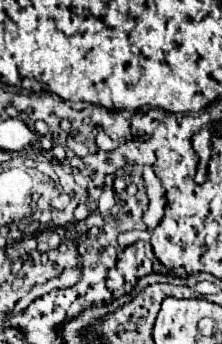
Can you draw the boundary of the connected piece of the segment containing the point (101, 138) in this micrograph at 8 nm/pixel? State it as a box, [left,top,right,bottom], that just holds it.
[95,131,119,152]

